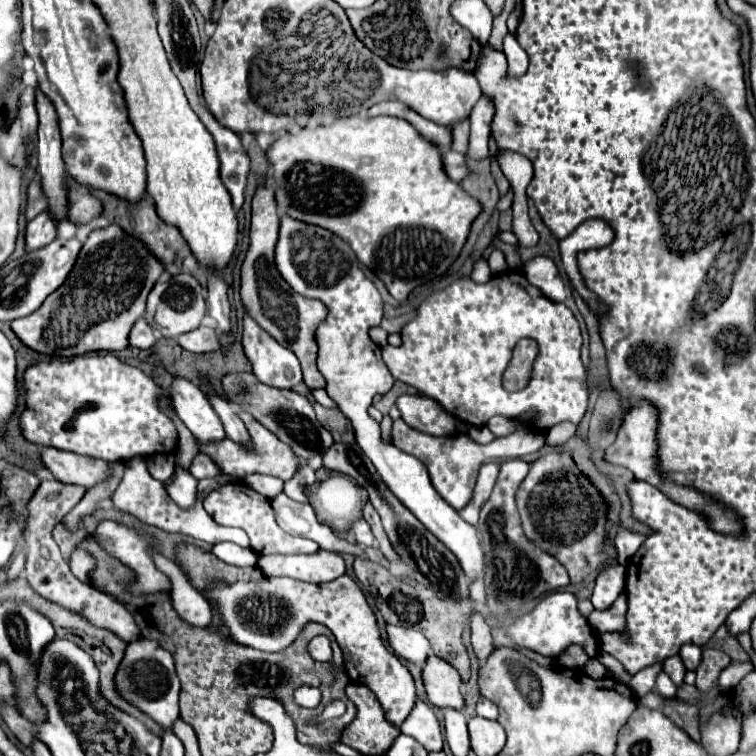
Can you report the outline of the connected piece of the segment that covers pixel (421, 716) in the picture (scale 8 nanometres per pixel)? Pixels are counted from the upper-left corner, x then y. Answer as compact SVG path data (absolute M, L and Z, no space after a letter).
M417 697L413 711L401 725L401 733L415 737L425 745L427 751L441 751L443 747L443 737L441 737L441 727L439 721L433 713L433 709Z

